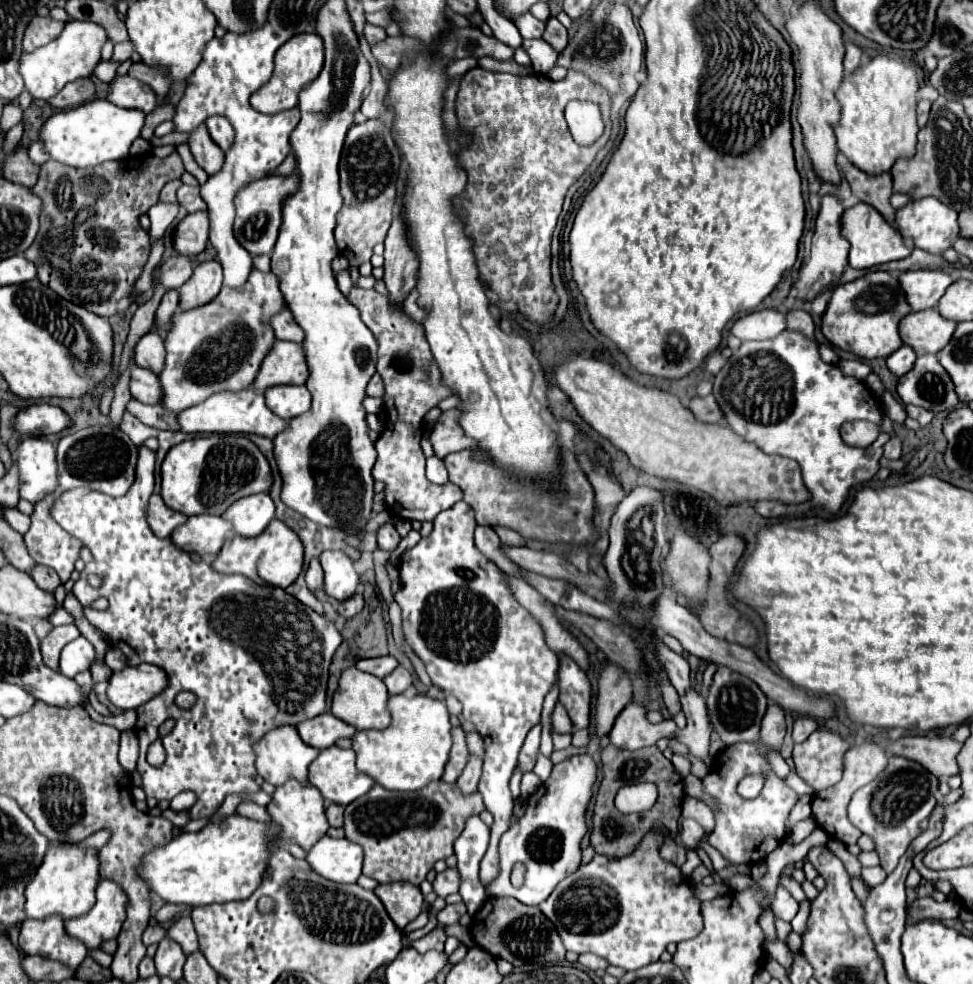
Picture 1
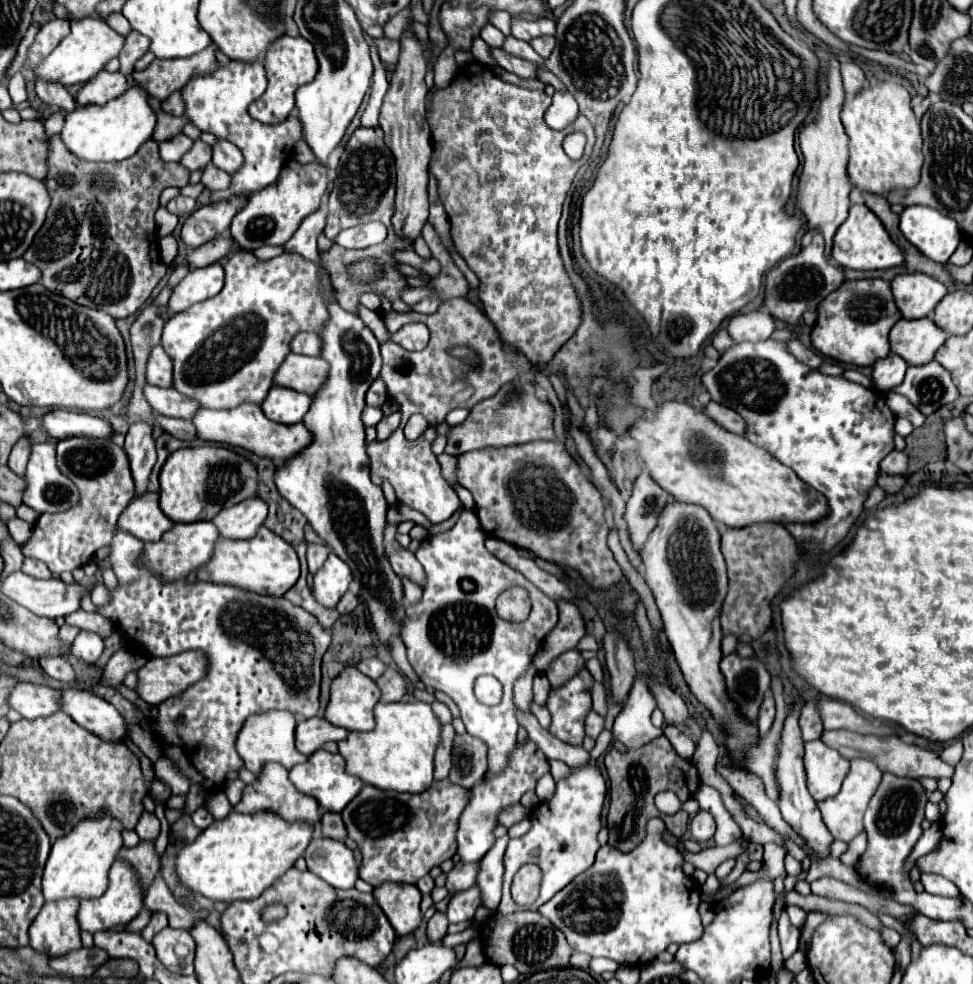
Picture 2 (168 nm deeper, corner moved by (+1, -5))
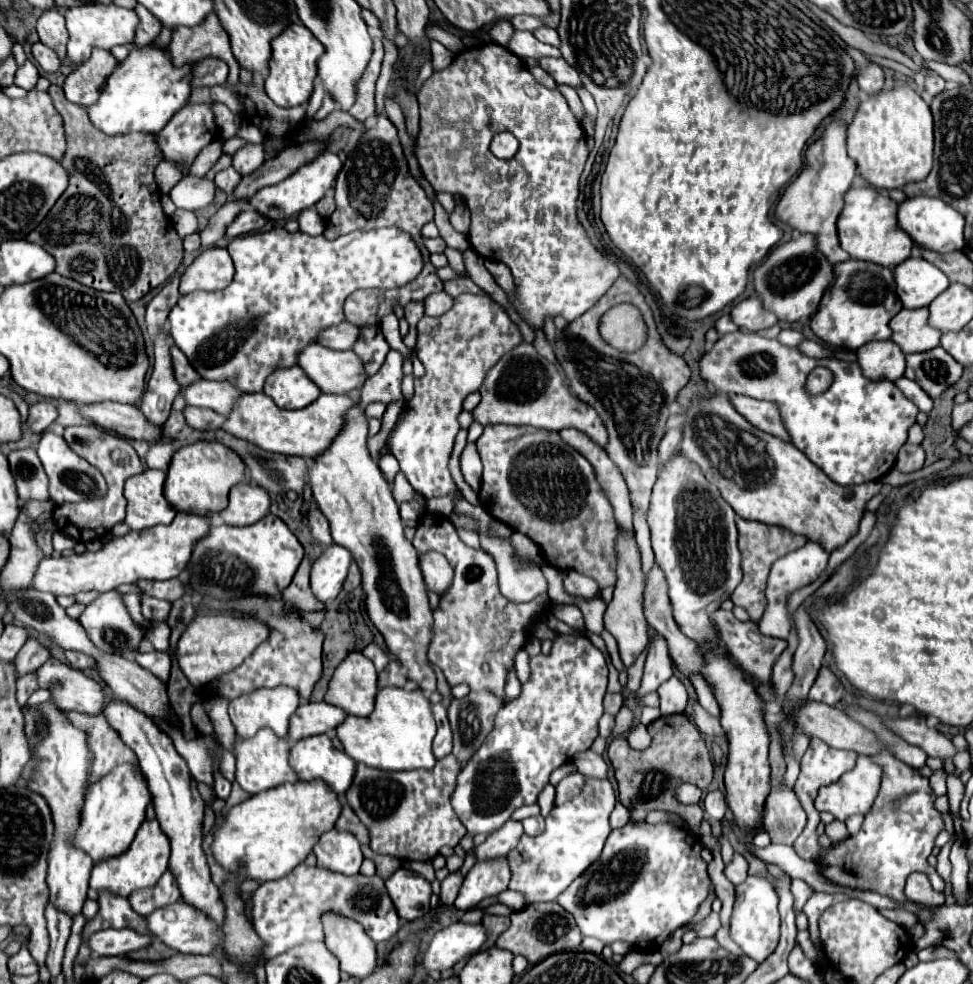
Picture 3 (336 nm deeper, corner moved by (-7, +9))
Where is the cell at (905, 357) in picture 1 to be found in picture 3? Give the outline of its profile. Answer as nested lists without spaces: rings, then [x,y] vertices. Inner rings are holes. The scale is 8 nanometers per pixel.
[[[869,341],[869,345],[861,345],[855,355],[865,377],[873,381],[897,381],[905,373],[905,355],[893,341]]]

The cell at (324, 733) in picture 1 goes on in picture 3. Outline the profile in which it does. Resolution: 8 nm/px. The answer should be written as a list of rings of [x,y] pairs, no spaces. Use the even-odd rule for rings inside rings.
[[[305,701],[297,707],[297,713],[293,713],[287,739],[295,743],[299,739],[325,733],[329,729],[335,729],[343,719],[345,719],[345,713],[339,707],[333,707],[325,701],[319,701],[319,703]]]

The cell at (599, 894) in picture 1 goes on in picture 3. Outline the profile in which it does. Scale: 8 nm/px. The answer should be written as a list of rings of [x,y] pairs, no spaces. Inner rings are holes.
[[[629,821],[621,829],[613,829],[605,849],[601,853],[601,859],[591,865],[589,871],[585,871],[581,877],[577,877],[559,897],[559,905],[565,907],[577,921],[583,935],[597,937],[605,945],[611,945],[615,941],[627,941],[635,949],[647,949],[655,951],[655,945],[661,947],[663,941],[679,927],[691,921],[691,917],[697,913],[699,905],[707,899],[711,889],[711,879],[707,873],[707,863],[701,857],[703,843],[701,839],[681,827],[669,825],[669,823],[635,823]],[[593,873],[601,873],[603,879],[593,879]]]

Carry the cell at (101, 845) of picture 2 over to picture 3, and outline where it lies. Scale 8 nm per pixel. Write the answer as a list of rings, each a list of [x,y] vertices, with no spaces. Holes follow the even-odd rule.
[[[135,763],[119,765],[117,769],[113,769],[113,773],[107,773],[105,777],[101,777],[101,781],[89,787],[81,813],[81,825],[73,837],[75,847],[89,853],[95,863],[121,855],[129,849],[139,825],[145,821],[145,811],[149,803],[151,793],[139,767]]]

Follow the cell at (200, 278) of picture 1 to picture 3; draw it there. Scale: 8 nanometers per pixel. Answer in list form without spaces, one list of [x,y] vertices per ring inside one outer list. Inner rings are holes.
[[[223,247],[205,249],[181,275],[179,291],[187,295],[191,291],[219,291],[233,279],[233,261]]]

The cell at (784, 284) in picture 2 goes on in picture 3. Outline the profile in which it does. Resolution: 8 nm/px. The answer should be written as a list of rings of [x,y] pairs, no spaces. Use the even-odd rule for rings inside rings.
[[[801,235],[795,241],[775,247],[767,259],[753,271],[753,287],[763,303],[765,311],[777,315],[779,321],[799,321],[801,317],[811,317],[823,291],[833,281],[833,265],[817,251],[813,235]]]

